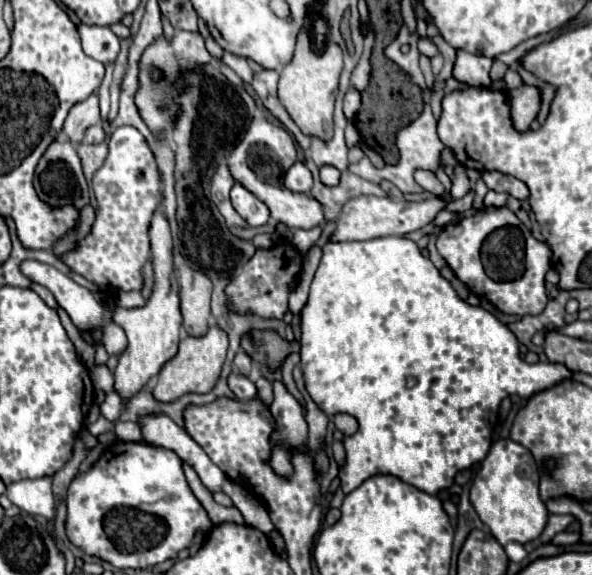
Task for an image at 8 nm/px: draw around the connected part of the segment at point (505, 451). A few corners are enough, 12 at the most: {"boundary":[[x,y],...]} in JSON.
{"boundary":[[511,438],[481,462],[469,500],[501,546],[547,522],[537,462]]}

